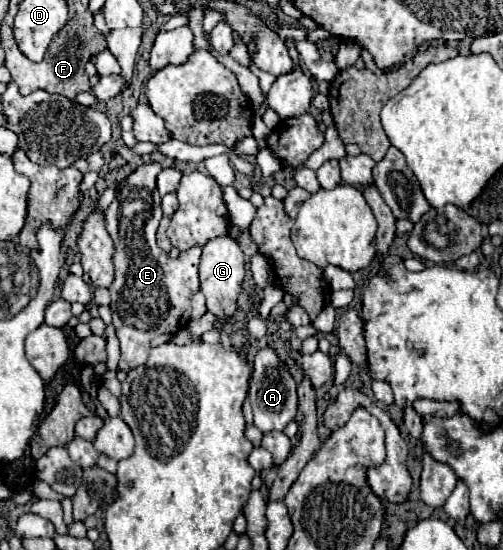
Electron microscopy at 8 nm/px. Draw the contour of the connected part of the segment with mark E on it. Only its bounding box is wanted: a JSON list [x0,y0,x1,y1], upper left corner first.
[107,162,201,372]

